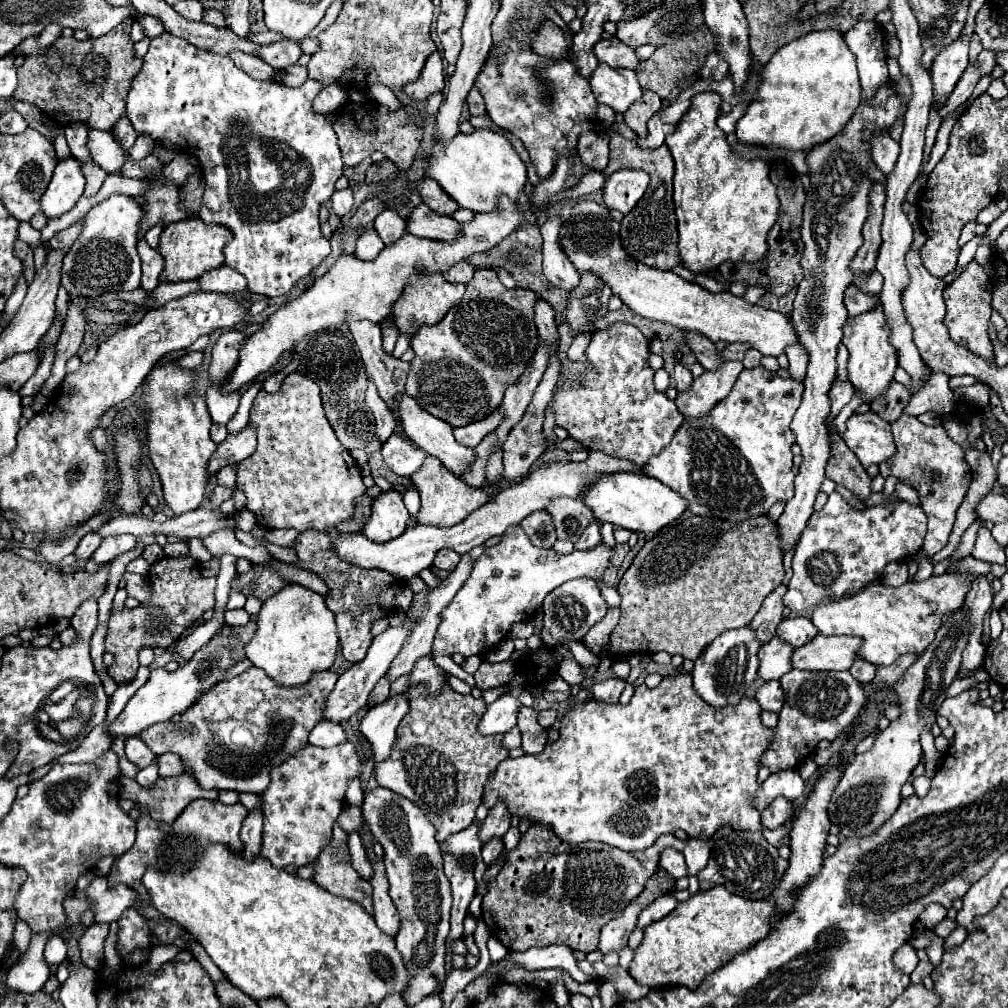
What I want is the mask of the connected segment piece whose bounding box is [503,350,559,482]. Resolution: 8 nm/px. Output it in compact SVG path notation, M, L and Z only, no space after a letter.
M557 350L551 354L551 364L547 364L547 372L543 374L543 380L539 382L539 386L535 388L535 394L531 398L531 404L525 412L525 416L521 418L521 422L509 432L505 444L503 444L503 478L507 482L517 482L521 480L525 474L529 474L531 470L531 464L547 450L547 444L545 444L545 438L543 438L543 432L541 432L541 426L543 426L543 414L553 398L553 390L555 390L555 384L559 380L559 358L557 358Z

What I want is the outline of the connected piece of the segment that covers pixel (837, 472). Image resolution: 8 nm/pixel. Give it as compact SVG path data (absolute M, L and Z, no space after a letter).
M829 434L831 442L831 458L827 462L827 478L835 484L847 486L859 498L867 498L871 494L871 478L865 468L855 460L855 454L843 444L839 434Z

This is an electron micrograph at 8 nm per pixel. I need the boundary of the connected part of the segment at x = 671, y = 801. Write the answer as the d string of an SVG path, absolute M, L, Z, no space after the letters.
M689 674L667 676L667 678L661 680L661 684L657 688L647 688L645 684L641 684L641 686L635 688L635 694L633 694L631 702L625 704L625 706L623 704L603 704L603 702L597 702L597 700L587 700L587 702L571 706L563 714L561 728L559 728L559 738L551 744L545 744L543 752L523 754L519 758L505 758L497 766L495 774L487 780L485 792L483 792L483 802L485 802L487 808L493 808L497 802L503 802L511 816L527 818L531 824L549 826L555 832L555 836L559 836L561 840L565 840L569 844L581 844L581 842L587 842L587 840L597 840L597 842L611 844L619 850L631 850L633 852L633 850L649 848L663 834L675 834L677 828L685 830L691 838L709 840L719 828L729 826L733 830L751 830L751 832L761 830L766 840L779 848L781 840L789 836L790 829L783 825L780 829L765 831L765 828L759 822L761 812L755 812L755 808L751 808L751 800L755 798L755 792L759 790L759 784L757 784L759 758L767 750L767 746L771 744L771 738L775 734L771 728L765 728L761 724L759 714L761 714L761 706L755 702L755 698L743 698L737 706L727 706L727 708L721 708L721 710L711 708L693 690L693 682L691 682Z

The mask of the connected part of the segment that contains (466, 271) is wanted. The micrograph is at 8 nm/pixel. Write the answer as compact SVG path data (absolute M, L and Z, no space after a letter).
M459 262L455 264L453 268L449 268L449 272L445 272L445 280L447 282L461 282L461 284L467 284L471 278L473 278L473 272L475 268L469 264L469 262Z

